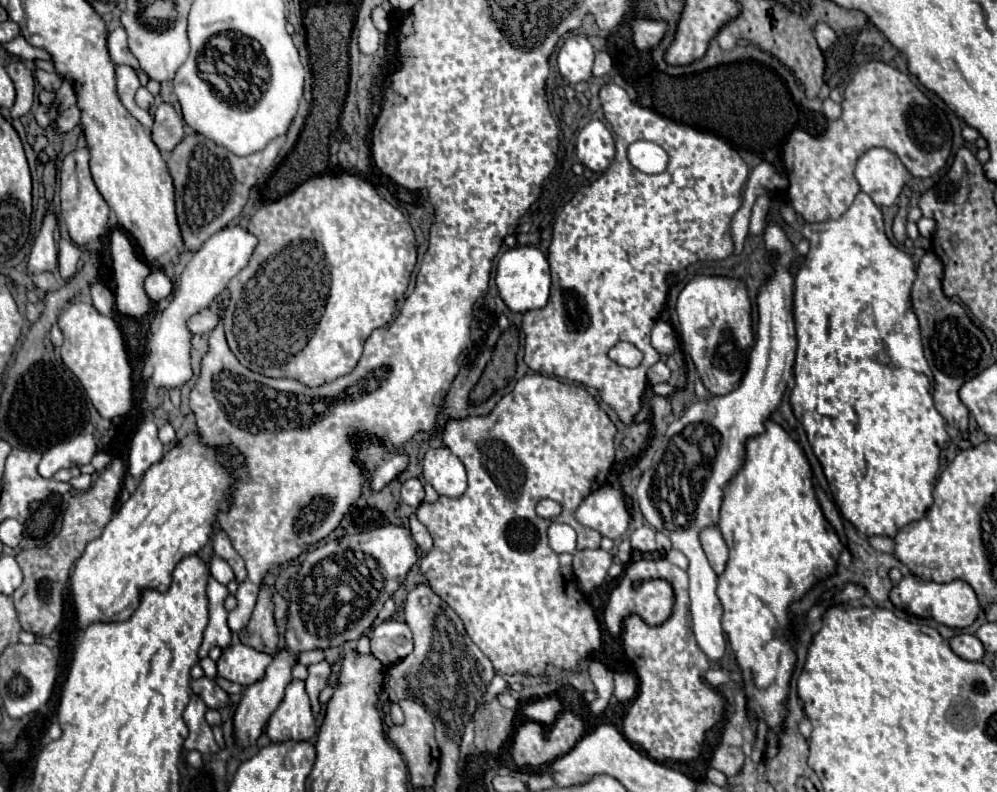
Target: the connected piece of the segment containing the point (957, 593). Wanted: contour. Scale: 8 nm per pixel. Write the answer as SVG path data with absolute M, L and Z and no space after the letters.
M913 574L905 576L899 584L895 584L889 592L889 598L895 608L905 610L909 614L915 614L919 618L933 618L939 624L945 624L949 628L967 628L975 622L979 614L979 602L973 592L973 588L963 580L953 580L947 584L937 582L923 582L915 578Z

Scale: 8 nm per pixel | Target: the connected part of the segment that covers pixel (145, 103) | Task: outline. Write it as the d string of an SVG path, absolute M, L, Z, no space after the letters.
M139 88L137 94L135 94L135 102L137 102L139 108L149 110L153 106L153 94L147 88Z

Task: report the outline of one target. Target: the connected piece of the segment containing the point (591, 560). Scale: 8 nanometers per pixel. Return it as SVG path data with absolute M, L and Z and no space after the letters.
M605 550L575 552L573 554L573 570L579 580L581 592L591 592L593 588L601 586L611 564L613 564L611 552L605 552Z

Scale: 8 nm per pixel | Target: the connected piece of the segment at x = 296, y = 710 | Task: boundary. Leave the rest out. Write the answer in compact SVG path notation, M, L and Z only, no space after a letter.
M293 680L287 686L283 702L267 722L267 736L271 742L309 740L315 736L315 732L317 724L305 692L305 682Z

